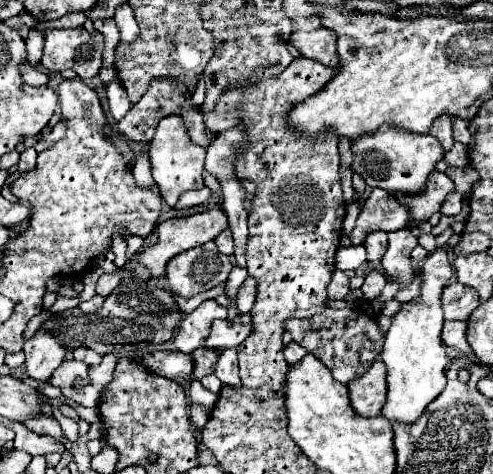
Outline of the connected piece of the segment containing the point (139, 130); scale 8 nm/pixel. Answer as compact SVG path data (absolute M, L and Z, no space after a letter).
M155 77L147 89L147 93L129 109L129 113L117 123L117 129L127 137L127 139L133 139L137 143L149 143L151 141L151 135L155 133L155 127L159 123L161 117L165 115L181 115L185 119L185 125L189 129L189 137L193 143L201 145L201 147L207 147L215 133L209 131L205 127L205 121L203 121L203 111L201 107L195 107L191 103L191 93L187 89L187 85L179 83L177 79L171 79L171 77Z

